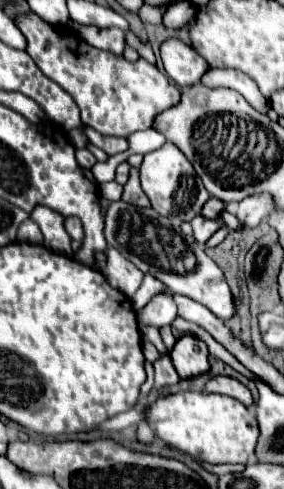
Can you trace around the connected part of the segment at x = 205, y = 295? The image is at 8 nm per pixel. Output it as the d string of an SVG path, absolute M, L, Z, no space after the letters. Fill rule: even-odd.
M114 201L106 211L104 237L108 247L116 247L126 259L142 269L142 273L156 277L170 291L202 303L222 321L230 321L236 315L234 297L222 269L204 253L202 245L198 245L194 237L182 233L180 221L162 217L152 207L142 209L126 205L124 201Z

